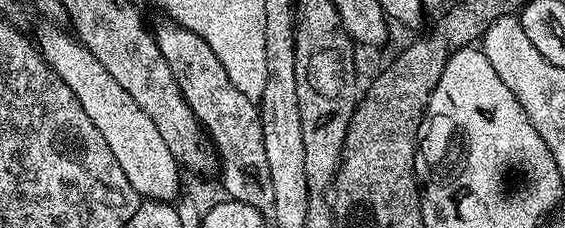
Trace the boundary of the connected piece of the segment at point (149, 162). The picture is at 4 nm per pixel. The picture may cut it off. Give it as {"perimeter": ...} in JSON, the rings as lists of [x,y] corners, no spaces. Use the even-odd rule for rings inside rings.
{"perimeter":[[[45,23],[37,29],[35,44],[41,51],[41,57],[59,75],[67,87],[79,99],[83,111],[87,111],[87,119],[99,127],[99,135],[107,139],[107,147],[111,147],[111,155],[115,155],[119,167],[123,167],[123,175],[127,175],[127,183],[135,187],[142,198],[155,201],[172,202],[182,192],[183,174],[182,166],[178,164],[175,155],[171,155],[163,135],[151,123],[147,111],[127,95],[127,91],[95,59],[93,52],[89,50],[80,39],[72,32],[69,33],[57,23]]]}

